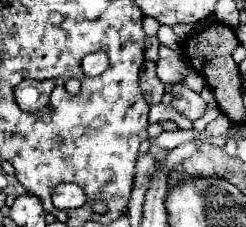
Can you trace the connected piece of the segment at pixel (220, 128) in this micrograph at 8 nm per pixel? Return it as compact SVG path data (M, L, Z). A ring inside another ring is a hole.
M218 115L210 125L208 125L208 135L224 135L226 131L228 131L228 127L230 127L230 119L226 117L226 115Z

